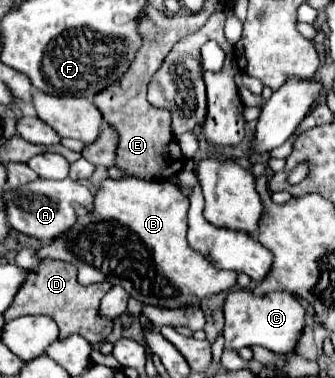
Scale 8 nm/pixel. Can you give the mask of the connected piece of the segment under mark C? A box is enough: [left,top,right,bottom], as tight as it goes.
[223,289,305,353]

